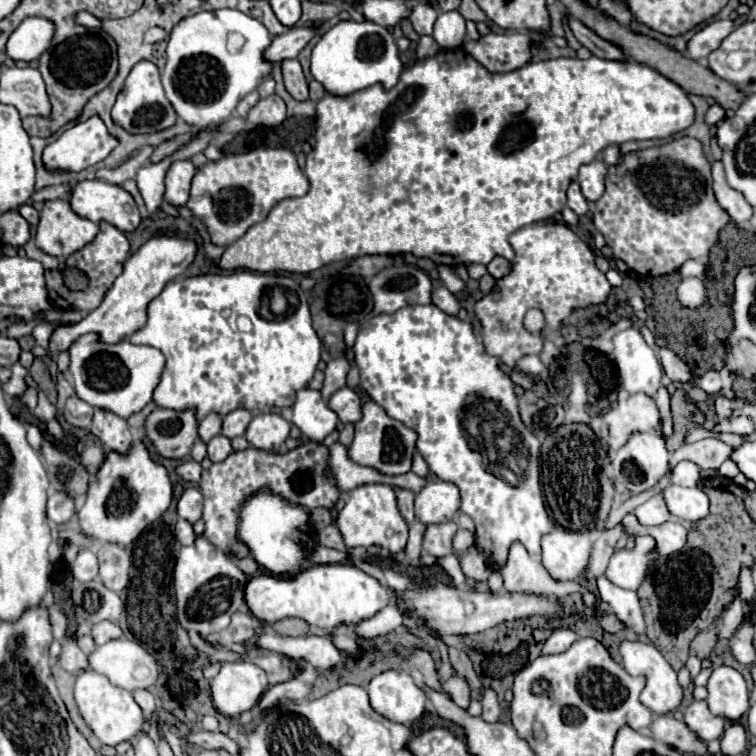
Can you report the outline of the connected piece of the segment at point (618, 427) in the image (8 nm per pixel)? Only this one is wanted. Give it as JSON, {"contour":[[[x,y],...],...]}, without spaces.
{"contour":[[[636,393],[612,405],[604,415],[604,423],[608,425],[608,447],[618,449],[632,431],[656,431],[660,427],[660,411],[650,395]]]}

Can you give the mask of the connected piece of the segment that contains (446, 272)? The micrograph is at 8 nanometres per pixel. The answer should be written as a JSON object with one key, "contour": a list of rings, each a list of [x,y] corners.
{"contour":[[[438,265],[437,269],[440,279],[450,292],[457,295],[464,291],[466,283],[452,272],[450,266]]]}

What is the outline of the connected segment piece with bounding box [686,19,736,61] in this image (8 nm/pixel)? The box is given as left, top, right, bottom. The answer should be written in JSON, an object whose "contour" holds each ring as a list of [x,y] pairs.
{"contour":[[[724,19],[724,21],[714,21],[708,27],[704,27],[700,33],[696,33],[690,41],[688,41],[688,57],[692,59],[704,59],[708,57],[726,35],[730,35],[734,31],[734,21]]]}

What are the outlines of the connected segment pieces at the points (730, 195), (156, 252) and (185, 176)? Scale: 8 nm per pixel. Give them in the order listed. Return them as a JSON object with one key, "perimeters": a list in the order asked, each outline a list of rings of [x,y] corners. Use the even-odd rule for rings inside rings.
{"perimeters":[[[[714,161],[712,163],[712,177],[714,177],[716,199],[728,211],[728,215],[732,217],[732,221],[736,221],[736,223],[748,221],[752,217],[754,209],[752,209],[752,205],[748,205],[748,201],[744,199],[744,195],[740,191],[736,191],[730,185],[726,185],[722,161]]],[[[160,233],[160,235],[152,237],[150,241],[146,241],[132,257],[128,257],[124,261],[122,275],[114,281],[114,285],[104,295],[102,303],[94,311],[90,311],[78,323],[54,327],[54,331],[50,335],[50,343],[48,343],[48,357],[56,359],[56,355],[60,351],[68,351],[70,345],[86,333],[96,333],[100,343],[120,343],[120,341],[128,339],[132,333],[136,333],[144,325],[148,301],[154,299],[166,287],[168,281],[178,277],[192,263],[194,253],[196,253],[196,245],[192,241],[180,239],[176,235],[168,237],[168,235]]],[[[172,161],[166,173],[166,195],[164,199],[172,205],[184,205],[188,201],[190,181],[196,173],[192,161]]]]}

